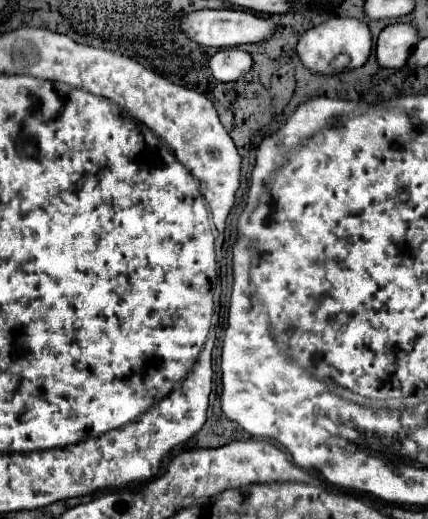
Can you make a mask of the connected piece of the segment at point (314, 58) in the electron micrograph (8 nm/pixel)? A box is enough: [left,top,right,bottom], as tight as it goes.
[296,17,372,75]

